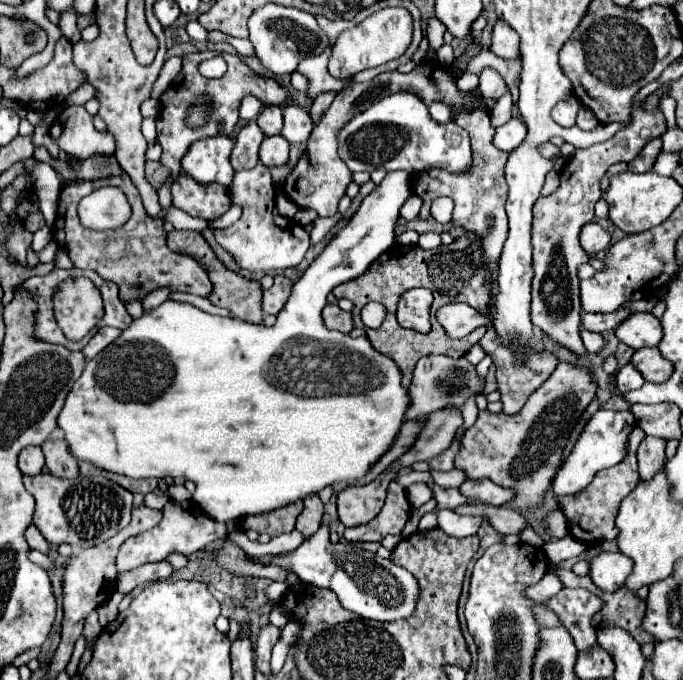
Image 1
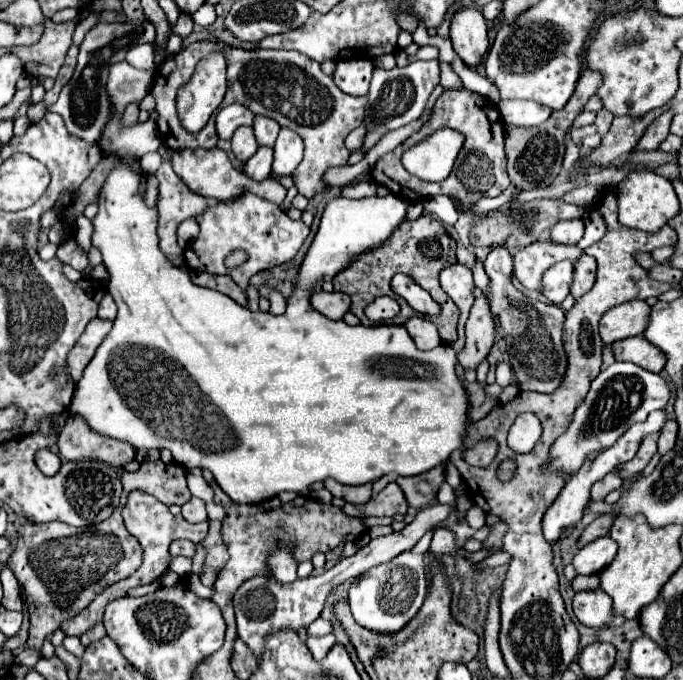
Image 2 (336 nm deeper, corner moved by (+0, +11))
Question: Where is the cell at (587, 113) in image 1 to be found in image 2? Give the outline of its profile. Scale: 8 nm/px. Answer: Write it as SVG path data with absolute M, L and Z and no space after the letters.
M507 100L499 104L499 112L507 124L539 126L551 116L551 108L543 108L531 100Z

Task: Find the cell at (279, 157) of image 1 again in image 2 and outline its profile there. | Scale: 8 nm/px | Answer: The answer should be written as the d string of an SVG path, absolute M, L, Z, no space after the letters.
M259 148L259 150L245 162L243 172L245 172L251 180L261 182L261 180L269 178L269 174L271 174L271 164L273 164L273 148Z

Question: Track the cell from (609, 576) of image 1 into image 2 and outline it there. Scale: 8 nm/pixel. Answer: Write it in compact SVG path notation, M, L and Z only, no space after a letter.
M605 536L581 548L573 558L573 566L577 574L583 574L583 576L599 574L603 568L607 568L613 562L615 556L617 556L617 542Z

